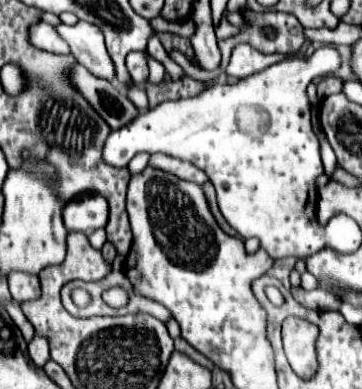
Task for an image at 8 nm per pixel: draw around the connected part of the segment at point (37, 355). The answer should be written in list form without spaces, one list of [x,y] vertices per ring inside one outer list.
[[[33,337],[29,343],[29,357],[37,367],[43,367],[49,361],[49,345],[43,337]]]

